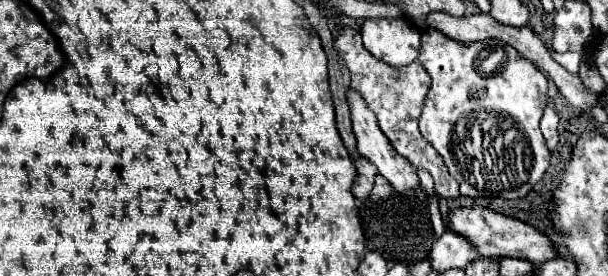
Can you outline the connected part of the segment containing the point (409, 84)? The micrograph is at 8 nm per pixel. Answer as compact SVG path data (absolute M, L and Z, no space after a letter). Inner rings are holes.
M341 28L339 36L333 42L333 48L337 50L337 54L345 60L349 72L351 72L351 88L355 92L359 92L363 96L363 100L367 102L367 106L373 110L379 128L383 130L383 134L389 138L391 146L405 156L415 168L425 168L429 170L429 174L435 178L435 194L441 198L459 198L459 184L455 178L451 178L451 174L447 172L441 154L427 144L427 140L421 136L419 132L419 116L421 116L421 108L423 108L423 100L427 96L427 90L431 86L431 78L427 74L427 70L423 70L419 60L413 60L409 66L387 66L385 62L373 58L365 46L361 44L359 32L353 28Z

